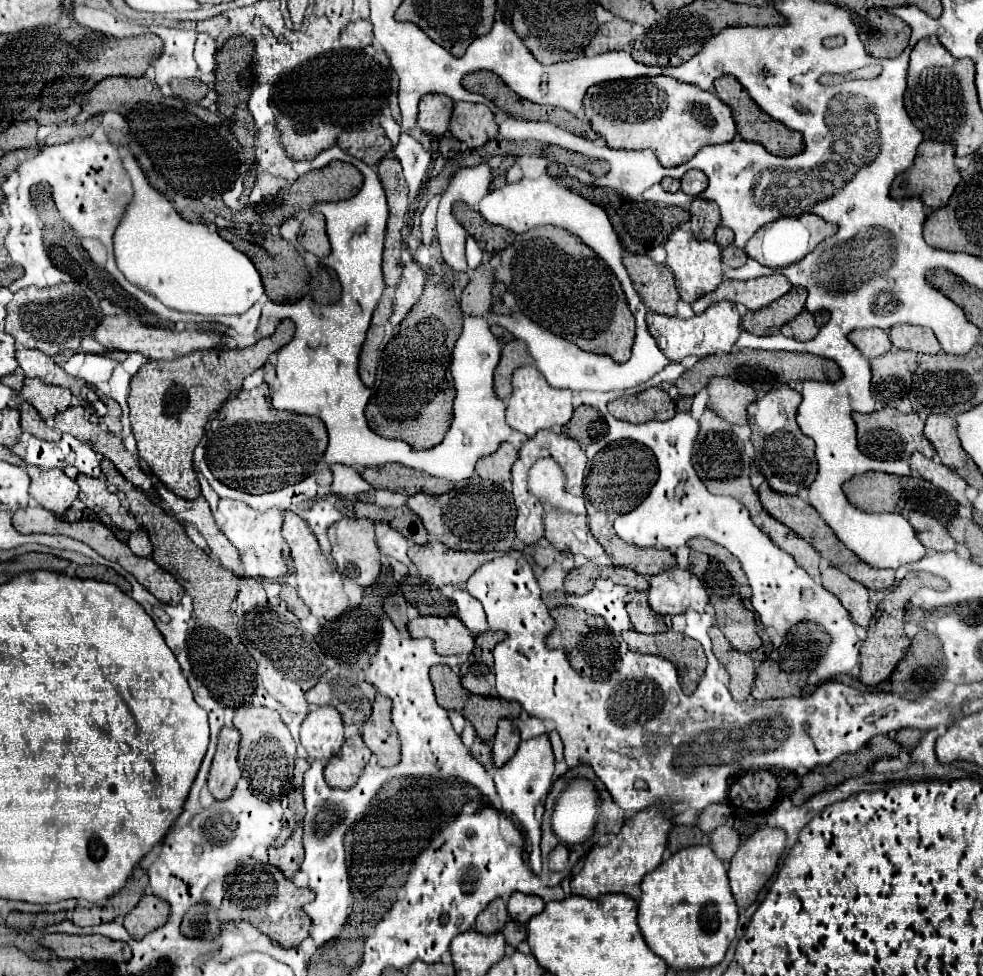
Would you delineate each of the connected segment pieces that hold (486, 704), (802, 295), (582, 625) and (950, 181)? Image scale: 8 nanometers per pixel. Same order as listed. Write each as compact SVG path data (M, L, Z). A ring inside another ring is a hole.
M432 666L430 670L430 678L434 684L434 692L436 692L436 700L442 708L446 710L456 710L460 714L464 714L476 728L478 736L482 740L492 740L496 734L496 724L500 718L518 718L522 706L518 702L508 702L504 698L490 698L490 696L472 696L468 690L462 688L460 684L460 676L454 674L448 666Z
M794 286L788 294L774 300L770 306L760 308L756 312L748 310L742 318L742 326L752 334L760 334L760 336L772 334L780 330L782 324L794 320L804 310L806 296L808 292L802 286Z
M572 606L554 608L554 610L550 610L550 614L556 620L556 628L546 638L548 648L562 648L566 652L572 668L580 676L584 676L588 680L608 680L616 668L618 642L616 642L612 630L606 626L606 622L600 616L588 614L584 610L576 610Z
M924 140L918 146L918 154L916 160L912 164L912 168L900 172L894 182L892 182L892 198L908 198L908 196L920 196L924 206L928 208L942 208L948 204L954 188L960 182L960 172L954 164L954 144L952 142L932 142L932 140Z

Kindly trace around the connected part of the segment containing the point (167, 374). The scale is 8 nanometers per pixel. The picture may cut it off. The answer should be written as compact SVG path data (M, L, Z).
M282 320L276 332L248 348L194 350L184 358L170 362L146 362L134 376L128 394L132 434L138 442L138 454L160 482L176 496L194 500L201 495L200 484L192 466L192 454L212 412L216 412L232 392L242 388L248 374L262 368L272 352L288 344L294 336L294 322Z

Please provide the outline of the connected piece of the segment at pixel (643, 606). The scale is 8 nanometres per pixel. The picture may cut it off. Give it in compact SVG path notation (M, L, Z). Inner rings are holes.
M628 592L624 598L630 622L638 632L666 632L670 630L670 616L656 614L646 600L646 592Z

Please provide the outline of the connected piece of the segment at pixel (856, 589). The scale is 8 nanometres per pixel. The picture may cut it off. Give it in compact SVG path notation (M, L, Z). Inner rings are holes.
M830 566L830 568L826 568L822 572L822 586L840 598L840 602L844 604L844 608L850 612L852 620L858 626L868 628L872 610L868 606L868 590L866 590L866 586L860 586L860 582L844 576L834 566Z

